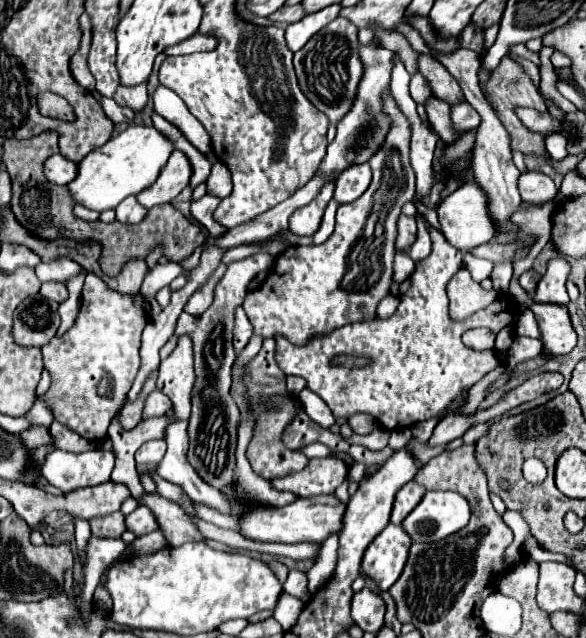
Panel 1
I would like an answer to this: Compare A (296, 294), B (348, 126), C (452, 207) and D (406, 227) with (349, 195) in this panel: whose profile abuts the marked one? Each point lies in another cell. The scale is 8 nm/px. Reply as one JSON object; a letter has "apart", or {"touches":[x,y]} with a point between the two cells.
{"A":{"touches":[366,189]},"B":{"touches":[353,165]},"C":"apart","D":"apart"}

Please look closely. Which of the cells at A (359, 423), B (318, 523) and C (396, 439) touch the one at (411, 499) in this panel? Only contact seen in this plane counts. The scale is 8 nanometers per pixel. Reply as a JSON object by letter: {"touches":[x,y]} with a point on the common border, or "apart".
{"A":"apart","B":"apart","C":"apart"}

